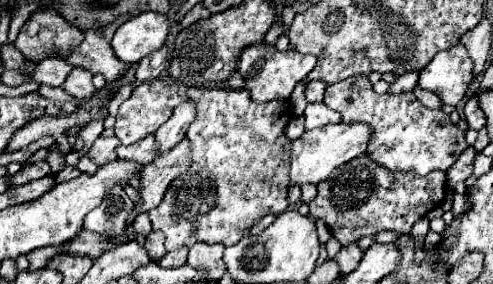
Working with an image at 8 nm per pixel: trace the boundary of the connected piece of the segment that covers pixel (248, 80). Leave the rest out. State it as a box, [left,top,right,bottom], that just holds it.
[239,42,317,102]

